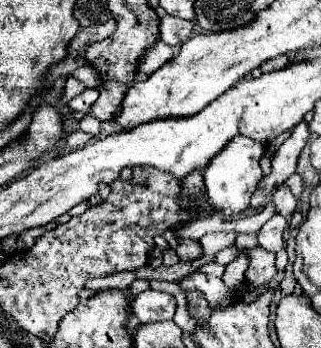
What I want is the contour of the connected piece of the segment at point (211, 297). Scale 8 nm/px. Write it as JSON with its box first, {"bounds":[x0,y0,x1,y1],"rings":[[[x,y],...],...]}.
{"bounds":[179,273,233,309],"rings":[[[191,273],[179,281],[179,287],[183,293],[199,291],[207,297],[211,309],[223,309],[233,301],[233,291],[223,285],[219,277],[203,275],[203,273]]]}

